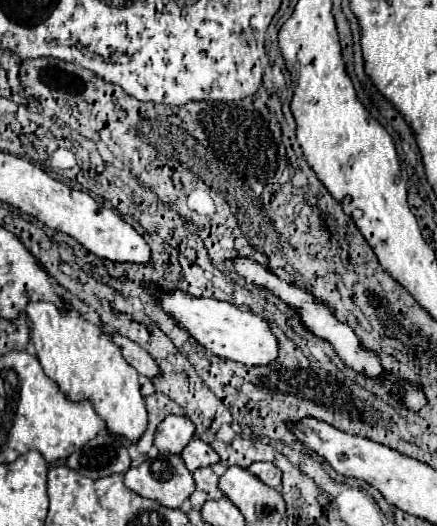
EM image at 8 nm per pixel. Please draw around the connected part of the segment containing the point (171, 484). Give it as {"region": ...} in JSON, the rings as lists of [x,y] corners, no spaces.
{"region":[[[158,455],[136,469],[128,469],[124,485],[136,495],[170,509],[178,509],[194,491],[192,473],[184,467],[180,455]]]}

